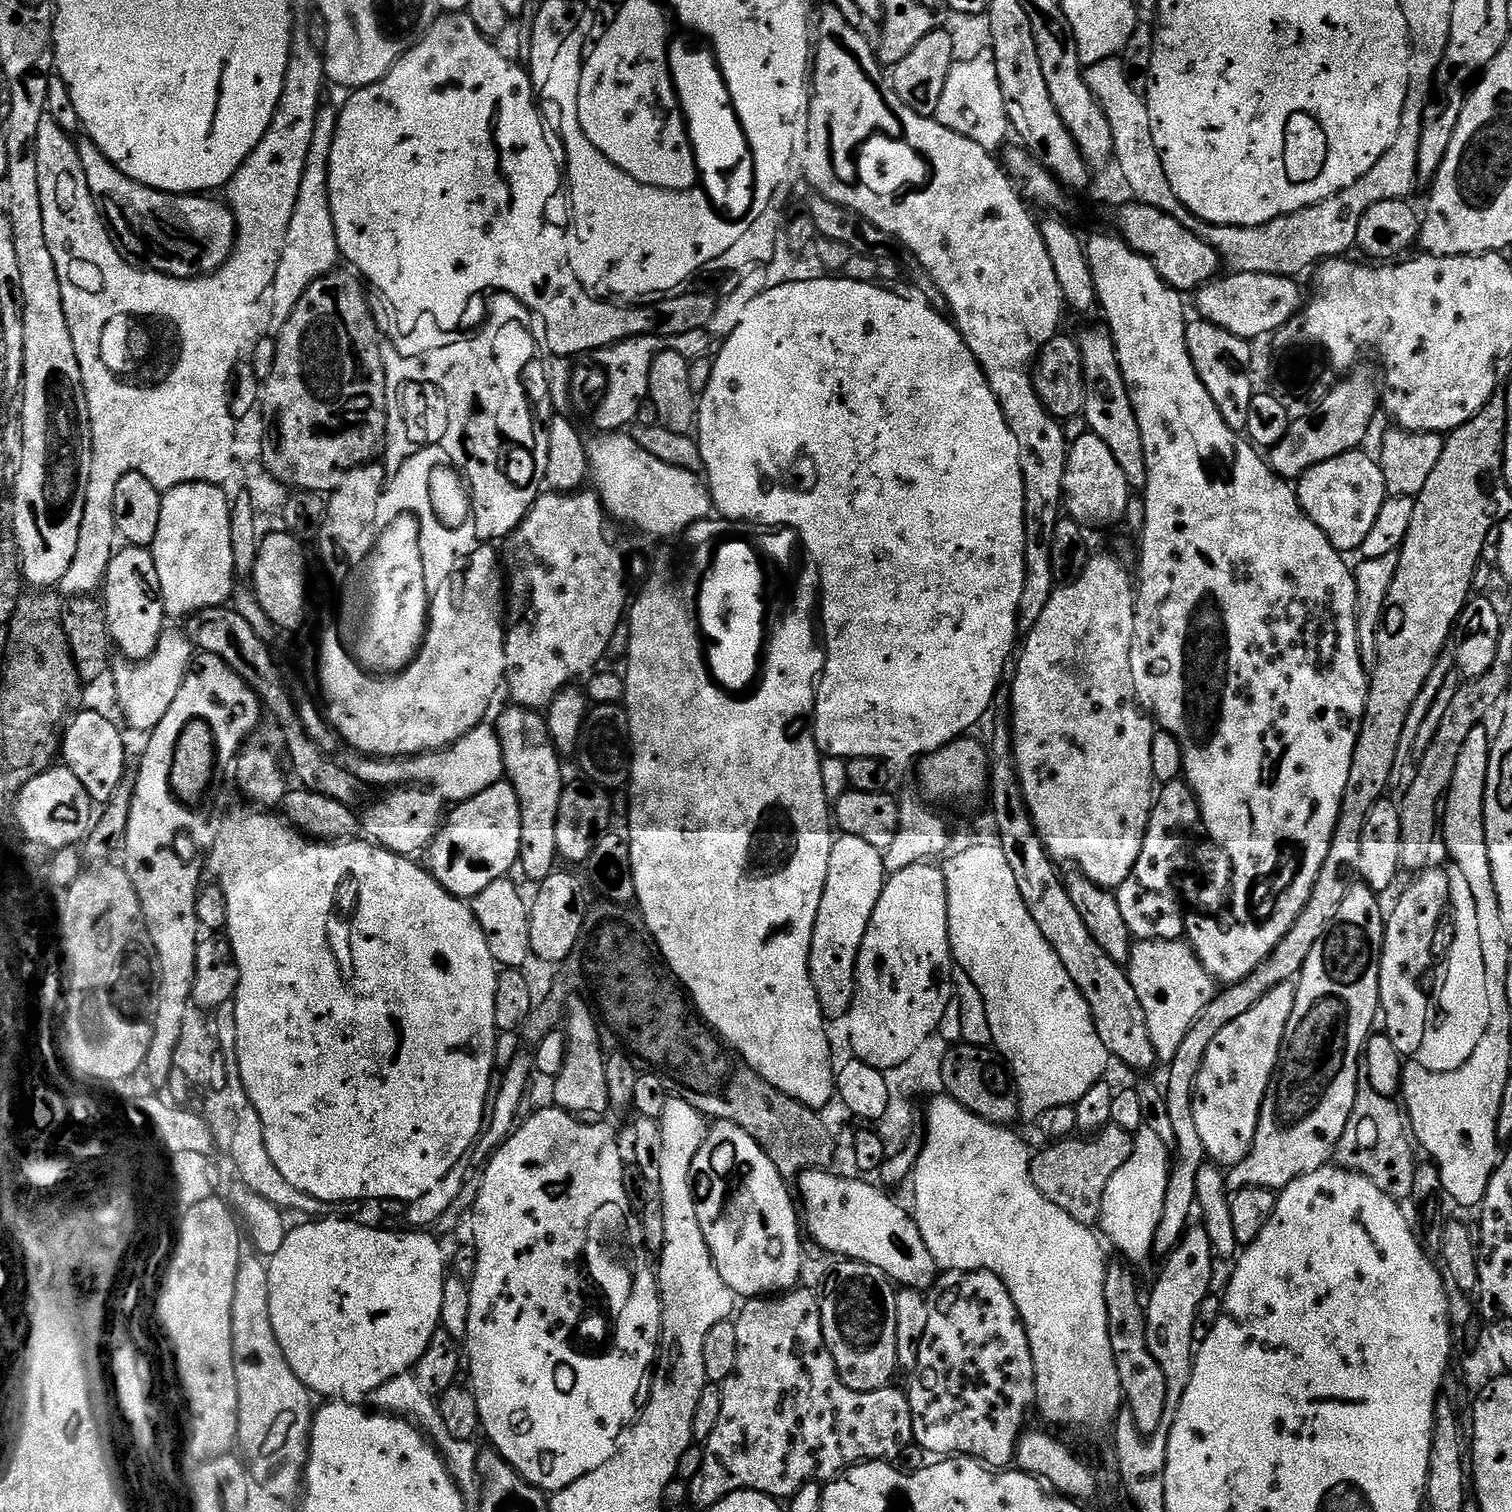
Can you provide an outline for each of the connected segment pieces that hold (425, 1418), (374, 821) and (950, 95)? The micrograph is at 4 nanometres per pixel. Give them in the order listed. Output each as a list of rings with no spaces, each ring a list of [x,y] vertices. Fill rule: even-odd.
[[[405,1374],[398,1378],[390,1378],[390,1382],[382,1382],[378,1390],[374,1390],[367,1398],[367,1403],[377,1412],[411,1418],[418,1425],[421,1432],[427,1434],[432,1443],[436,1445],[437,1452],[444,1458],[444,1465],[456,1484],[464,1490],[467,1489],[467,1480],[475,1481],[478,1476],[477,1466],[480,1461],[481,1449],[475,1448],[472,1440],[459,1440],[446,1430],[446,1422],[442,1422],[440,1405],[437,1397],[426,1394],[416,1385],[415,1375]]]
[[[397,786],[381,796],[384,796],[381,800],[373,799],[363,809],[365,812],[359,817],[359,831],[365,832],[363,835],[371,843],[396,852],[399,856],[412,858],[417,855],[415,852],[423,853],[440,831],[446,816],[445,801],[427,786]]]
[[[977,51],[976,56],[968,61],[956,60],[953,63],[934,119],[942,126],[970,138],[970,142],[978,142],[978,146],[990,153],[995,153],[1005,143],[1003,140],[1010,136],[1010,125],[991,51]]]

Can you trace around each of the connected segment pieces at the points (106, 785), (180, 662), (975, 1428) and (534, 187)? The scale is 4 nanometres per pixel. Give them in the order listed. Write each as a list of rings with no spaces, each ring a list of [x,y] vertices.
[[[80,712],[74,716],[67,721],[62,732],[63,767],[69,768],[74,778],[86,786],[86,794],[93,802],[107,805],[124,780],[124,763],[128,760],[124,753],[124,736],[119,726],[100,712]]]
[[[168,626],[160,635],[154,654],[139,662],[120,658],[111,665],[110,680],[116,683],[116,700],[130,727],[148,734],[158,726],[158,722],[162,722],[162,718],[166,718],[166,710],[170,710],[174,698],[178,698],[178,690],[182,690],[182,682],[188,677],[193,659],[192,641],[181,629],[179,632]]]
[[[944,1272],[937,1279],[934,1291],[931,1293],[926,1318],[926,1330],[920,1340],[920,1348],[914,1353],[916,1360],[916,1380],[912,1380],[906,1387],[906,1395],[912,1411],[912,1435],[915,1443],[921,1444],[928,1452],[933,1452],[936,1458],[973,1458],[992,1470],[1002,1470],[1013,1463],[1016,1446],[1020,1443],[1025,1431],[1024,1419],[1028,1416],[1028,1408],[1033,1407],[1036,1398],[1036,1371],[1034,1358],[1030,1350],[1028,1332],[1020,1320],[1018,1310],[1014,1306],[1014,1298],[1006,1290],[1006,1286],[993,1272]]]
[[[467,11],[446,12],[437,15],[423,29],[420,40],[406,52],[404,56],[378,82],[365,88],[355,89],[352,96],[339,109],[336,118],[336,137],[334,146],[330,150],[330,166],[328,167],[328,189],[330,190],[330,210],[334,214],[334,230],[338,238],[341,257],[353,264],[351,267],[367,282],[374,282],[379,288],[391,296],[400,313],[400,329],[404,332],[402,346],[406,354],[419,354],[426,350],[434,350],[448,337],[448,328],[455,327],[455,319],[460,312],[464,312],[464,304],[468,304],[468,296],[476,292],[476,288],[499,286],[516,293],[518,297],[528,300],[532,309],[539,316],[539,321],[546,332],[548,351],[556,358],[573,358],[583,352],[596,354],[600,349],[620,343],[629,336],[651,336],[657,331],[659,324],[668,324],[668,336],[686,334],[687,331],[707,329],[708,323],[714,318],[718,305],[717,298],[707,296],[704,292],[688,292],[685,296],[672,294],[661,299],[657,308],[636,308],[640,306],[621,306],[616,302],[609,302],[604,298],[597,298],[591,292],[582,290],[573,280],[568,264],[565,264],[564,239],[556,228],[552,228],[544,220],[544,204],[549,196],[557,190],[556,165],[552,158],[557,149],[548,141],[544,133],[544,120],[536,109],[537,93],[532,86],[529,73],[511,64],[498,49],[493,41],[474,26]]]

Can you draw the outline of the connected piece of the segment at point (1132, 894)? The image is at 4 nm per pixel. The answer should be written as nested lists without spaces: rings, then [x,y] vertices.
[[[1183,779],[1163,785],[1155,793],[1142,854],[1138,854],[1138,862],[1126,882],[1115,889],[1118,910],[1122,910],[1122,918],[1126,918],[1126,926],[1136,940],[1179,940],[1185,935],[1186,916],[1184,920],[1172,883],[1188,864],[1188,848],[1184,839],[1191,834],[1192,828],[1199,829],[1201,824],[1196,795]]]

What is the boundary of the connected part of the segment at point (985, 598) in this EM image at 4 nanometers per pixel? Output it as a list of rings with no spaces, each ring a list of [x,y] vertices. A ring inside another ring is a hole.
[[[817,278],[810,281],[794,281],[786,285],[763,289],[763,297],[758,301],[758,306],[754,306],[750,309],[749,314],[744,315],[732,334],[723,337],[721,344],[724,345],[721,346],[720,353],[717,354],[716,361],[712,364],[712,373],[708,376],[708,385],[705,386],[704,393],[701,391],[698,396],[694,436],[700,445],[700,463],[703,475],[706,477],[706,487],[712,493],[714,500],[720,503],[720,508],[728,511],[728,516],[753,516],[753,518],[759,518],[762,521],[775,519],[800,526],[806,530],[808,536],[812,537],[814,550],[820,552],[824,567],[824,589],[826,589],[826,603],[821,610],[820,619],[826,655],[824,657],[824,671],[821,672],[816,686],[816,711],[812,721],[812,737],[816,740],[816,747],[824,756],[839,756],[845,762],[854,758],[874,758],[885,762],[904,759],[915,761],[921,756],[946,746],[950,741],[961,739],[965,734],[971,733],[968,731],[987,712],[989,715],[996,694],[1002,688],[1000,679],[1004,676],[1004,667],[1007,666],[1008,659],[1010,659],[1009,664],[1013,659],[1014,649],[1018,644],[1018,617],[1022,602],[1022,590],[1028,573],[1026,570],[1026,526],[1024,525],[1024,479],[1020,465],[1020,447],[1018,446],[1018,438],[1014,438],[1014,434],[1006,422],[998,398],[994,398],[994,394],[986,382],[979,362],[966,346],[964,339],[961,338],[955,323],[947,315],[936,313],[920,298],[907,300],[906,297],[899,296],[896,292],[887,292],[886,289],[879,288],[881,285],[876,282],[863,284],[847,278],[828,279],[832,280]]]

